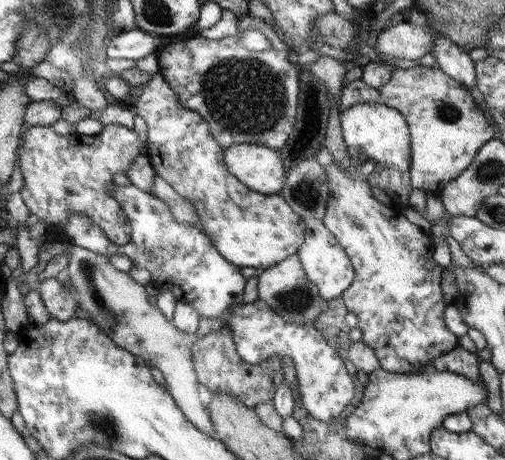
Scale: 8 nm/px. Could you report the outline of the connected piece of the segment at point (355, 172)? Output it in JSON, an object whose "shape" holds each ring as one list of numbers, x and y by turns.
{"shape":[[325,155,322,162,330,195,321,221,343,246,354,269,353,283,342,293,341,298,348,312,358,317,357,327,362,331,360,340,373,349,380,367,385,371,407,374,428,371,434,359,456,348,459,338,446,326,445,299,441,287,442,267,433,261,430,236,419,231,419,227,409,219,401,217,401,213,395,215,393,209,374,198,373,191,369,191,367,183,363,181,365,175,369,177,375,171,373,161,341,168]]}

